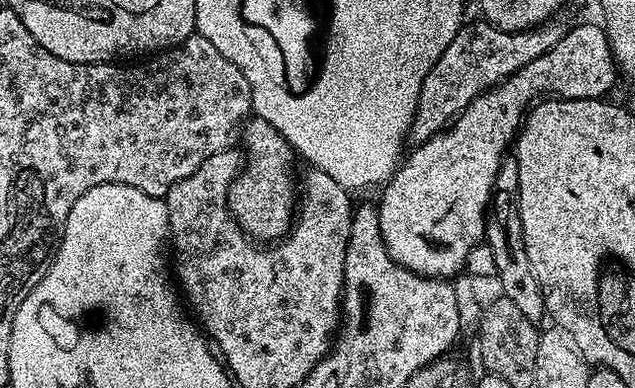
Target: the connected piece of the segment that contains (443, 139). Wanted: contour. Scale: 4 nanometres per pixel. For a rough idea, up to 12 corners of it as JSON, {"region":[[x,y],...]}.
{"region":[[599,22],[484,91],[379,192],[382,241],[430,279],[486,235],[500,163],[545,97],[618,80]]}

